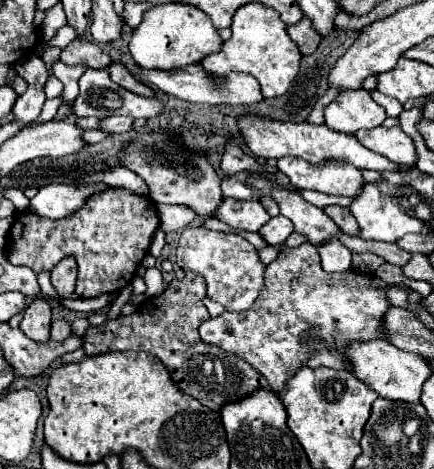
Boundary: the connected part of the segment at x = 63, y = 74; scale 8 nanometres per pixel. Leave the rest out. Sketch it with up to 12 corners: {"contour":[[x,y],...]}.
{"contour":[[53,62],[51,72],[65,86],[63,98],[75,100],[77,82],[87,66],[67,66]]}

